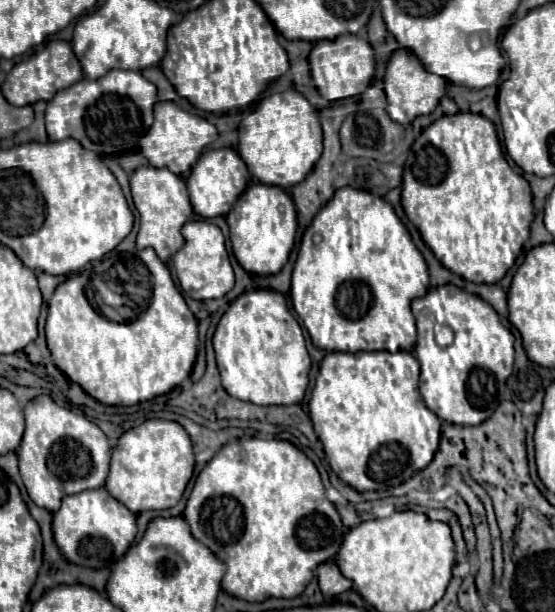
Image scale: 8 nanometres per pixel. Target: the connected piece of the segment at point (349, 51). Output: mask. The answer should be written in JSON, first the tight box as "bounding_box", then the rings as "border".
{"bounding_box":[310,34,374,100],"border":[[[356,34],[338,36],[336,40],[322,40],[310,52],[310,70],[312,80],[324,100],[358,96],[370,86],[370,80],[374,76],[374,50],[370,48],[368,40]]]}

